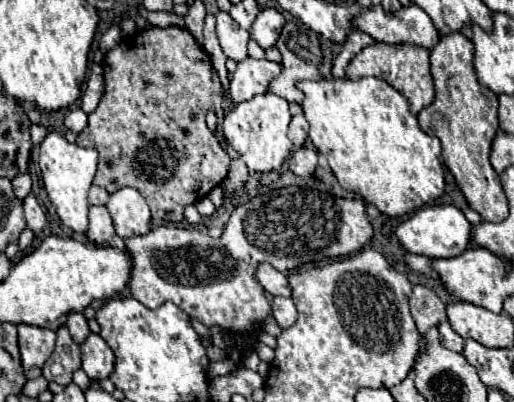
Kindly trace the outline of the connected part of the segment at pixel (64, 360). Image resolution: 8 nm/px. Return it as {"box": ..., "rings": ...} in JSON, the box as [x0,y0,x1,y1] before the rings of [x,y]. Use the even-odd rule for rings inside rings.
{"box":[42,326,80,386],"rings":[[[62,326],[56,334],[56,348],[48,358],[46,366],[42,368],[42,372],[46,380],[66,386],[72,382],[72,374],[80,368],[80,346],[70,338],[66,326]]]}

